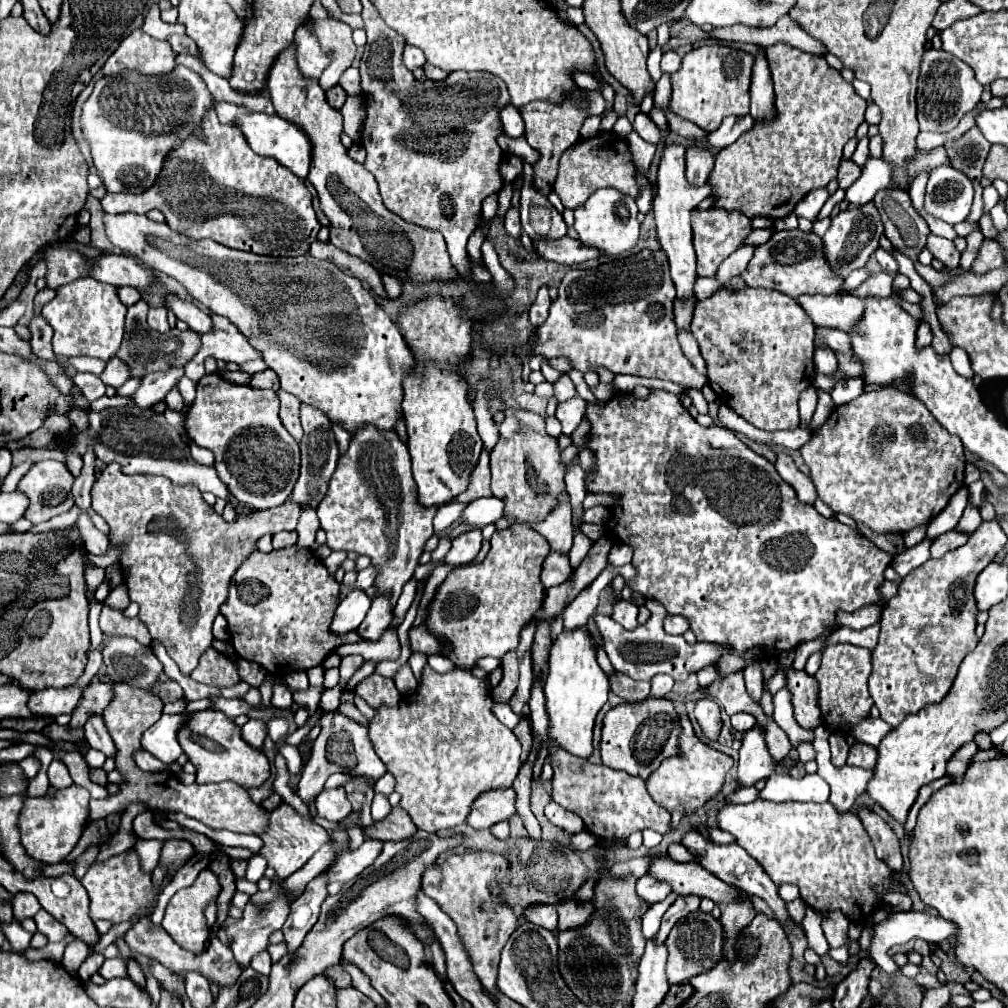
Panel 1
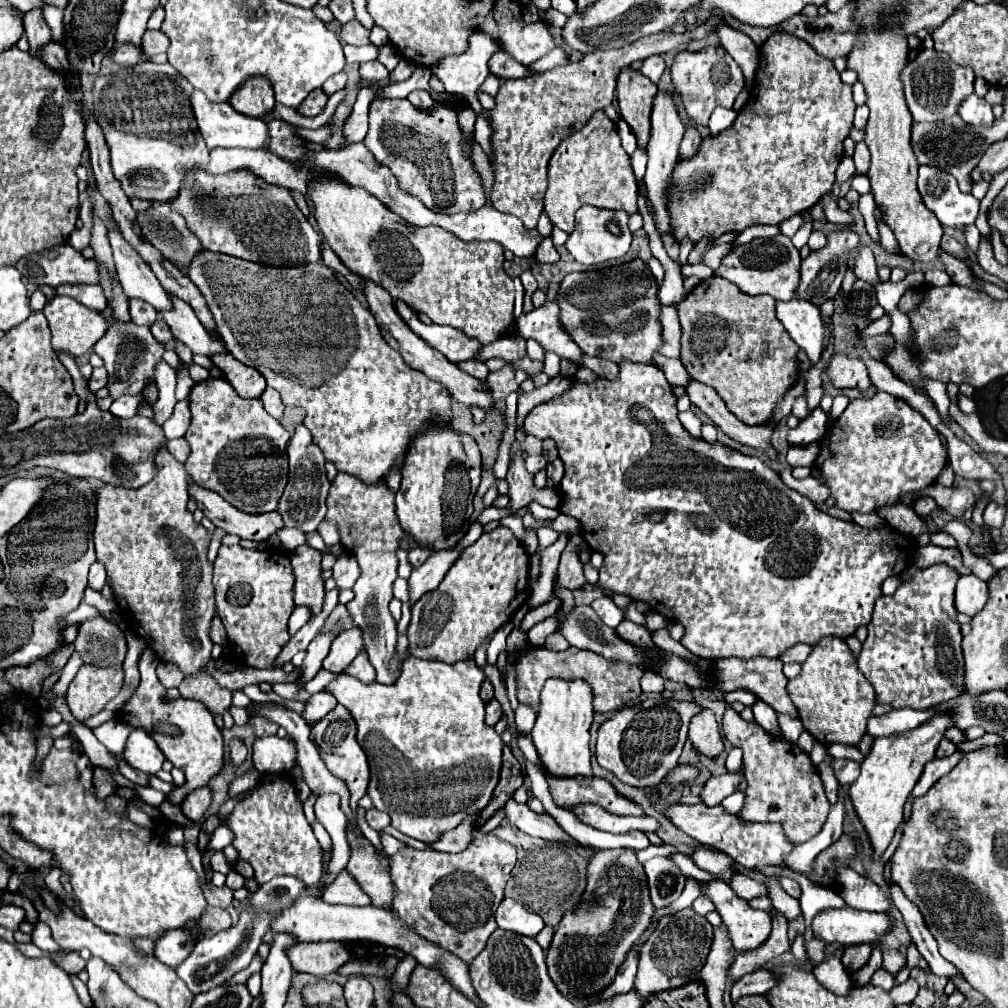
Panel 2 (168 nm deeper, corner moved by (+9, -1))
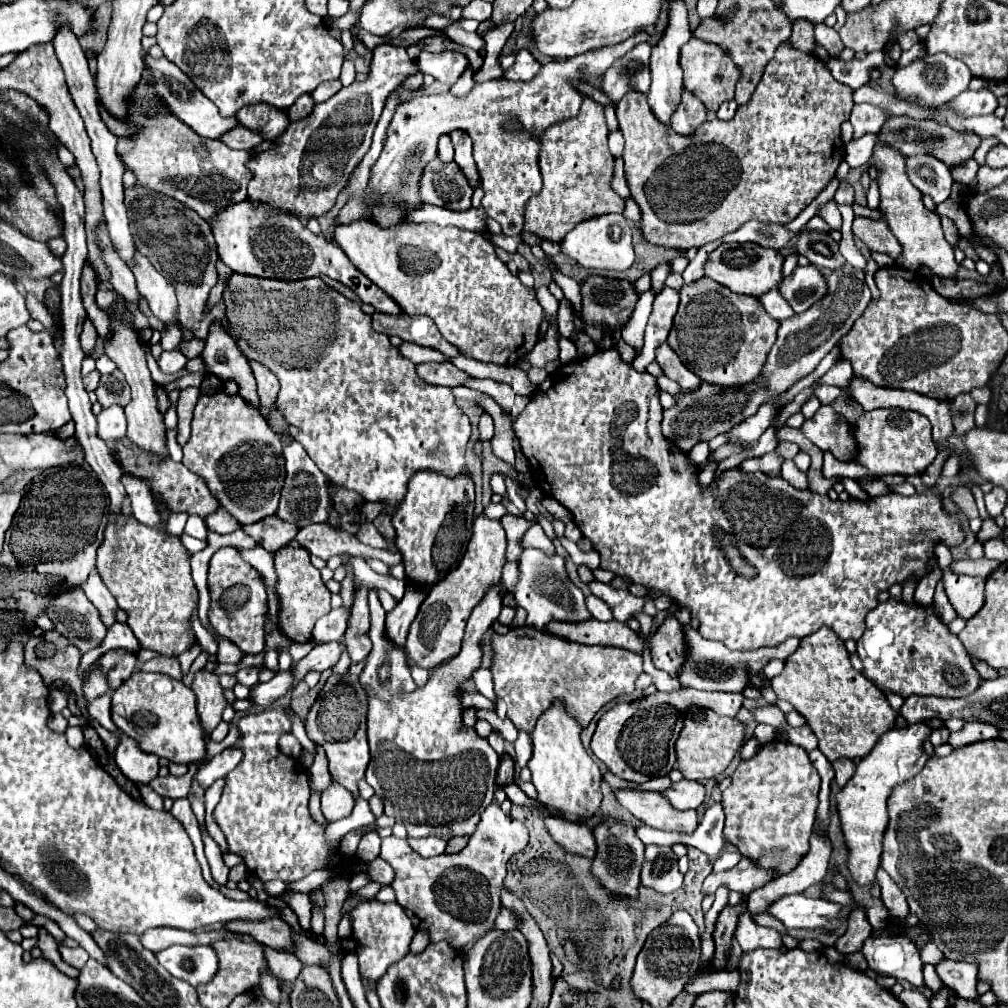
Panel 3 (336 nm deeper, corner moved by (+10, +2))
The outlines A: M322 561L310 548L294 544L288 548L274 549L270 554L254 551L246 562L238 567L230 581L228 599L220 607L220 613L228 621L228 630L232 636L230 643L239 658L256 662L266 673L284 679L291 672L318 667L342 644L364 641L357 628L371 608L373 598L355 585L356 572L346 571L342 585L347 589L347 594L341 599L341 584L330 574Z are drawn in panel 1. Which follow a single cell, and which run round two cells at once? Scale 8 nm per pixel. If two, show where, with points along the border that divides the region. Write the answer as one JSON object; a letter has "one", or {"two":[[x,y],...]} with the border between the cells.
{"A":{"two":[[341,599],[335,608],[329,627],[335,633],[356,630]]}}

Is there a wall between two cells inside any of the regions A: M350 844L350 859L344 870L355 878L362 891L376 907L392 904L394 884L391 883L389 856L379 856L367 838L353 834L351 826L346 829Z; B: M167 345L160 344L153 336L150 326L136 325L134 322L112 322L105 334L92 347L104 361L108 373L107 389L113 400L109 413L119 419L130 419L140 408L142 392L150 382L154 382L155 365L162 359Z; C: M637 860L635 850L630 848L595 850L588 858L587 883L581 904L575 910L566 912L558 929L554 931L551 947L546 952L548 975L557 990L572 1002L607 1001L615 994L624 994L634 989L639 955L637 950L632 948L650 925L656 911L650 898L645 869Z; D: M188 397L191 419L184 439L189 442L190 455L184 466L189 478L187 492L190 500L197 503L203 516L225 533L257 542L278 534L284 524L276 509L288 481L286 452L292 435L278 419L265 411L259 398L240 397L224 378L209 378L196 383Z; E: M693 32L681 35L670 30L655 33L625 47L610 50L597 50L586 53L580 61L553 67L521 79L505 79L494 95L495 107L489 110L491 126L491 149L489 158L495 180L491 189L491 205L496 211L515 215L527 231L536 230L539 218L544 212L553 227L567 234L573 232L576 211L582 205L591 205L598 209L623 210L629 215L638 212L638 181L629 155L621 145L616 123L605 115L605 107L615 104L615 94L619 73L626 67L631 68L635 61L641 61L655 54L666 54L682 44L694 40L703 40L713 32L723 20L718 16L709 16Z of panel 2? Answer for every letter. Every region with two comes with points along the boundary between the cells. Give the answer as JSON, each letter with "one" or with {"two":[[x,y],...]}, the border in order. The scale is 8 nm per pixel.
{"A":"one","B":{"two":[[141,394],[123,394],[113,400]]},"C":{"two":[[631,949],[616,970],[612,981],[596,997],[592,997],[587,1001]]},"D":{"two":[[189,479],[204,488],[220,494],[232,506],[244,512],[261,514],[275,510]]},"E":{"two":[[602,110],[598,109],[579,130],[569,134],[548,159],[544,211]]}}

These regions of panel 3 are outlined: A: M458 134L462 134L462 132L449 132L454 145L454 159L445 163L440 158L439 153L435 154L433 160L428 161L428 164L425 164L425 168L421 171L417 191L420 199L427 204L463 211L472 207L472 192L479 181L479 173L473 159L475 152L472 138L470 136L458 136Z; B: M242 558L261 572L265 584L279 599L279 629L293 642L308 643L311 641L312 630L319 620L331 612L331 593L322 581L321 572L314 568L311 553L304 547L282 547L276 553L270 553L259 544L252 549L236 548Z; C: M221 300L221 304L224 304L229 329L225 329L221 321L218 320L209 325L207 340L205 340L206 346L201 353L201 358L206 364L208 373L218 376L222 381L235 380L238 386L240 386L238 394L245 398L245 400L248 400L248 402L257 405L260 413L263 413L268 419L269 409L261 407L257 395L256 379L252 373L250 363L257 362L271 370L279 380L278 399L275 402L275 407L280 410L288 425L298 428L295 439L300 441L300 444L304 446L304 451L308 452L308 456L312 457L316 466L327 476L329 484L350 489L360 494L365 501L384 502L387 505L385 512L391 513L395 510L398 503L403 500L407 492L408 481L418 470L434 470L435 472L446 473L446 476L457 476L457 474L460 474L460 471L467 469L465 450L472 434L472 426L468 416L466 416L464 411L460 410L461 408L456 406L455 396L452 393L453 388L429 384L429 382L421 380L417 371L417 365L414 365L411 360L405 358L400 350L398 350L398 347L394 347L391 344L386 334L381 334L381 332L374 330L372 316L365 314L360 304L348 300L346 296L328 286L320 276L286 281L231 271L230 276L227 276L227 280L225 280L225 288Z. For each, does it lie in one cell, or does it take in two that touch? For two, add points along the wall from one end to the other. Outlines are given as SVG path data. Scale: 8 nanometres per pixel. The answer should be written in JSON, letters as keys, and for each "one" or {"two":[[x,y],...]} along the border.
{"A":{"two":[[453,159],[463,173],[473,187]]},"B":{"two":[[274,553],[272,555],[272,562],[277,576],[277,593]]},"C":{"two":[[228,330],[235,345],[249,363]]}}

